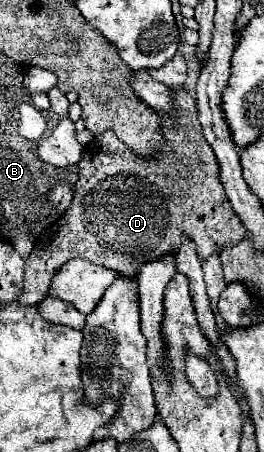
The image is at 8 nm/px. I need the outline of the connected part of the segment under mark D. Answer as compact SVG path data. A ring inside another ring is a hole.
M171 87L169 91L173 95L175 115L155 109L161 119L165 143L149 157L133 153L113 131L105 131L83 149L77 165L79 181L75 183L69 209L37 237L25 261L25 287L19 305L29 307L41 303L55 269L75 257L135 277L143 263L161 257L161 253L175 253L179 249L179 237L191 237L201 259L221 253L225 247L247 237L223 193L223 185L219 185L219 165L215 165L215 153L211 153L201 133L195 99L183 87Z

